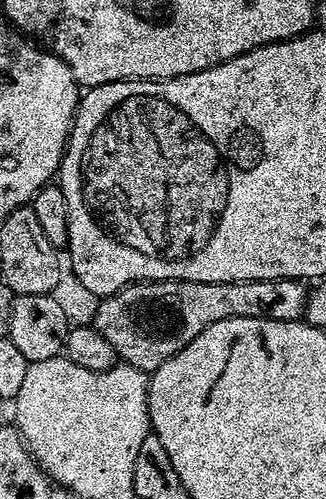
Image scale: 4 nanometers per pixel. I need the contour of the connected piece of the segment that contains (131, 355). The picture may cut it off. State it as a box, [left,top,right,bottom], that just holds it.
[93,280,309,374]

